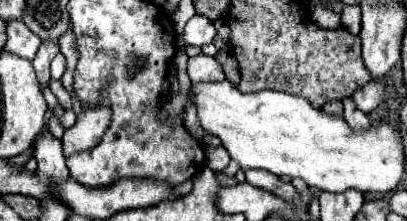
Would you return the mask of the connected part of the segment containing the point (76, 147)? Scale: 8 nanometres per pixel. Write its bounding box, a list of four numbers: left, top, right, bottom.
[62,103,110,157]

